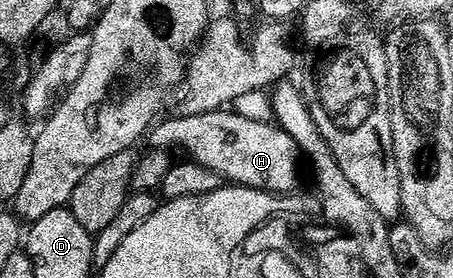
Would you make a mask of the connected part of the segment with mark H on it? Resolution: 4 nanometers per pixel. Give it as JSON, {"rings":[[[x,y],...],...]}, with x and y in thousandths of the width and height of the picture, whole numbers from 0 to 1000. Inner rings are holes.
{"rings":[[[512,388],[437,414],[391,406],[384,424],[360,424],[325,471],[322,511],[329,529],[371,540],[380,522],[400,525],[422,579],[481,619],[488,644],[525,669],[592,683],[598,698],[620,705],[656,680],[667,558],[658,518],[649,518],[645,493],[607,435],[545,424]]]}

